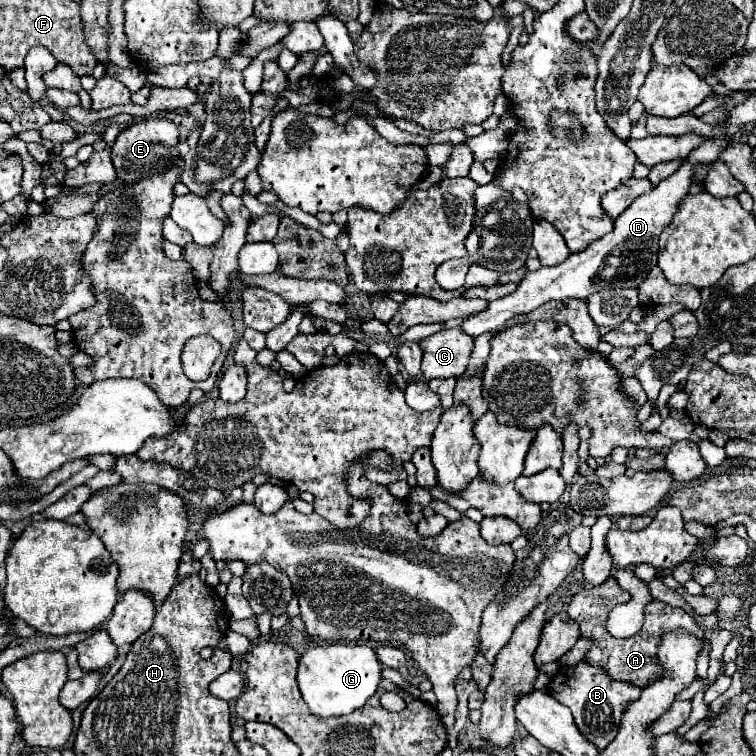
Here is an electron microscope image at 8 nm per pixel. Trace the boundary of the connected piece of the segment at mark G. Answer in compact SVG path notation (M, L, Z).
M327 643L311 647L301 655L297 681L309 711L321 719L327 719L361 709L367 699L375 695L381 683L381 671L383 665L377 661L377 655L371 647L351 643Z

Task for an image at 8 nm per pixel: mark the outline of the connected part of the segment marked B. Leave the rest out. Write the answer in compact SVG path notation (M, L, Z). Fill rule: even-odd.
M585 661L573 667L561 667L547 689L559 703L571 709L575 725L585 735L585 739L589 739L599 751L603 751L615 739L625 709L641 695L639 687L623 681L613 681L603 669L591 667Z

